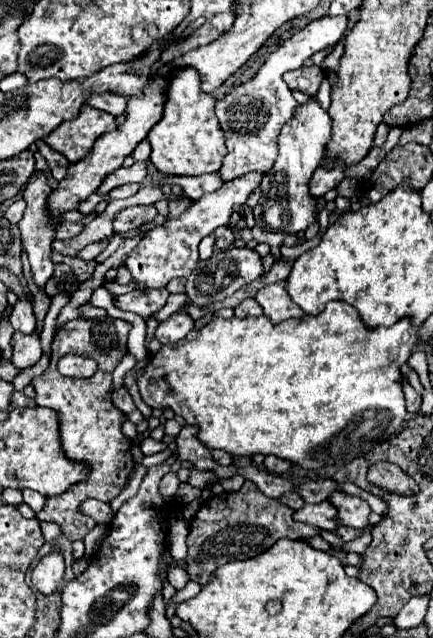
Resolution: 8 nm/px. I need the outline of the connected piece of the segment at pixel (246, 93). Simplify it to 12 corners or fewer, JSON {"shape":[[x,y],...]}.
{"shape":[[323,16],[217,102],[223,180],[269,172],[299,106],[283,82],[335,46],[349,18]]}

